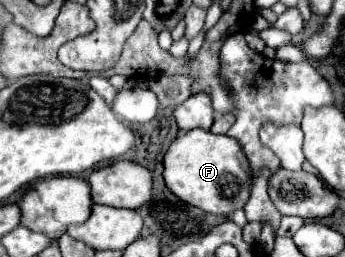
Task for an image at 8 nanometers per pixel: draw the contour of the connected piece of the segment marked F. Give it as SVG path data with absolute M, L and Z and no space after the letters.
M200 128L178 134L170 144L164 154L164 182L178 200L216 216L230 216L234 210L244 208L252 188L248 160L240 144L230 136L212 134Z

